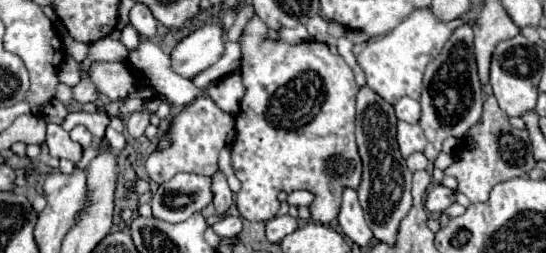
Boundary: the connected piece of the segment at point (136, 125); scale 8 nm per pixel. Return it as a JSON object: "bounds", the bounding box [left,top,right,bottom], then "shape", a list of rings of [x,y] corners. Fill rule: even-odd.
{"bounds":[126,110,150,138],"shape":[[[140,110],[140,112],[134,112],[128,116],[126,120],[126,128],[128,132],[134,136],[134,138],[140,138],[146,130],[146,126],[150,124],[150,112],[148,110]]]}

